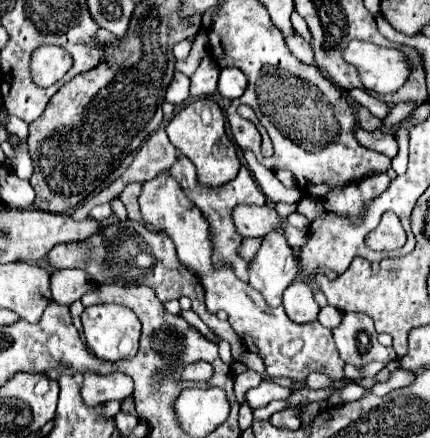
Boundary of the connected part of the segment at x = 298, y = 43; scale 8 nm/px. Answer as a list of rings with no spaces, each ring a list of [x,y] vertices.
[[[294,32],[294,36],[288,36],[288,38],[286,38],[286,46],[288,46],[304,64],[312,64],[312,48],[310,48],[310,44],[308,44],[298,32]]]

